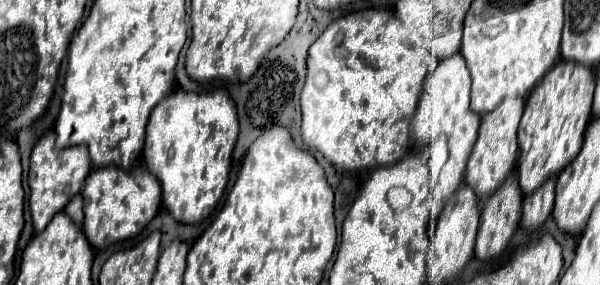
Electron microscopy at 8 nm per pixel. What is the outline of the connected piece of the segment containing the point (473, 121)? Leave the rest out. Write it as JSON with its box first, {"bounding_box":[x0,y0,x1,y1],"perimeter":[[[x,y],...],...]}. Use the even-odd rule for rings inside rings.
{"bounding_box":[411,55,481,235],"perimeter":[[[453,55],[447,57],[445,61],[439,61],[437,69],[427,75],[425,85],[423,85],[423,95],[417,105],[417,111],[413,113],[415,117],[411,119],[411,133],[415,143],[423,149],[425,145],[431,145],[437,141],[441,135],[447,137],[449,141],[449,159],[443,165],[441,177],[437,187],[433,189],[433,209],[431,209],[431,223],[429,223],[429,235],[433,235],[433,229],[437,227],[437,217],[441,209],[445,207],[445,201],[461,187],[467,159],[471,155],[471,149],[475,145],[479,125],[481,125],[481,115],[471,111],[469,107],[469,93],[471,93],[471,73],[467,69],[467,63],[463,55]]]}

